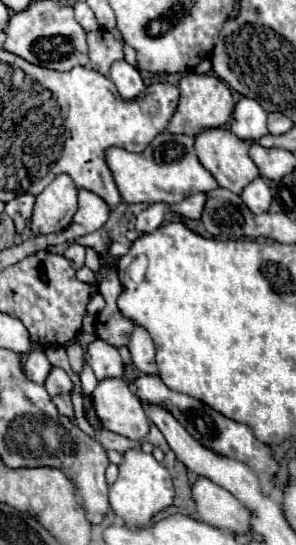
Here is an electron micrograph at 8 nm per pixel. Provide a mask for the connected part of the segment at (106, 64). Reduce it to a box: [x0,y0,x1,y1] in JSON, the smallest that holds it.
[88,28,124,76]

